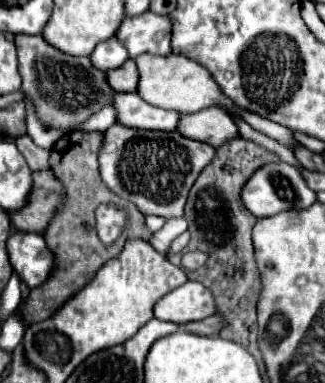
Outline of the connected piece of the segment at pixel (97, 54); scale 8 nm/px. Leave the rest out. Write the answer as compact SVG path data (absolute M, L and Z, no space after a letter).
M111 37L111 41L99 43L89 57L91 57L91 65L95 65L95 69L103 69L103 71L115 69L129 59L129 55L125 53L125 47L115 37Z

